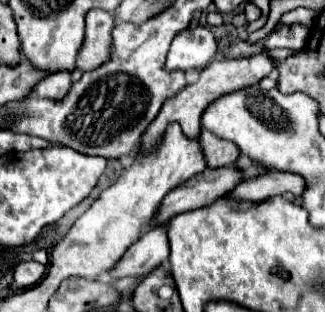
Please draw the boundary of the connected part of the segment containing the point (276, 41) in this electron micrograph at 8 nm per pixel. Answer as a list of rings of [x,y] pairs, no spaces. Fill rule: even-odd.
[[[287,24],[281,26],[279,30],[271,32],[265,42],[263,50],[273,50],[273,48],[293,48],[293,50],[303,50],[309,38],[309,28],[303,24]]]

